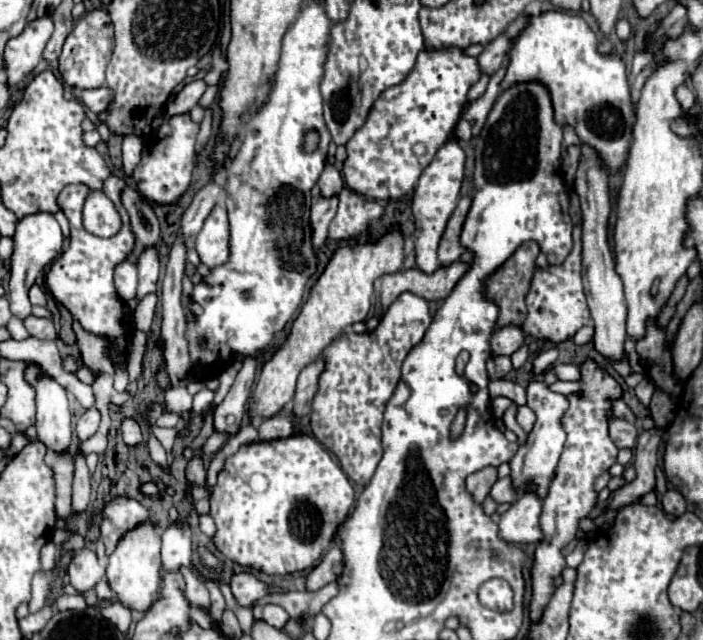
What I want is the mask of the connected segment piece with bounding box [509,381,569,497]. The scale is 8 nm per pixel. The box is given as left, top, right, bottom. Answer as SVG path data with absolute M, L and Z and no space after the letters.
M531 381L527 385L527 405L535 411L537 421L533 431L529 433L529 439L523 447L519 447L519 451L515 453L515 457L509 461L511 465L511 477L515 481L515 485L527 485L533 483L537 487L541 487L541 497L545 497L549 483L553 479L559 455L563 451L567 433L563 429L563 415L569 409L569 397L551 391L543 381Z

